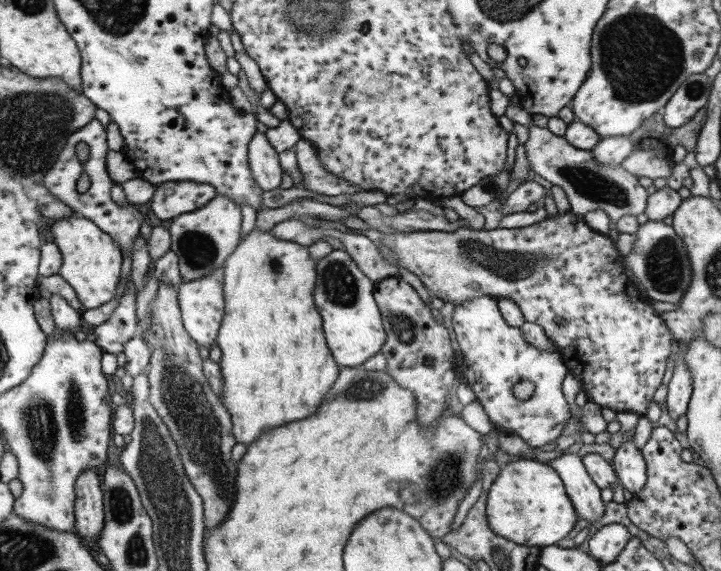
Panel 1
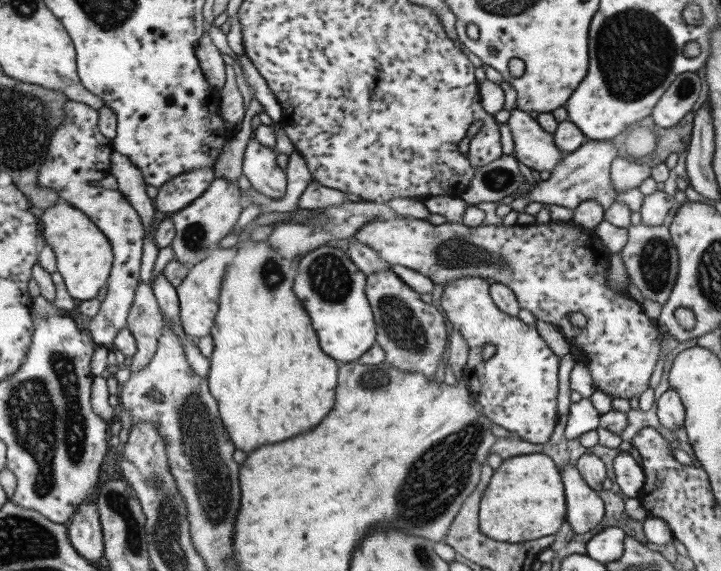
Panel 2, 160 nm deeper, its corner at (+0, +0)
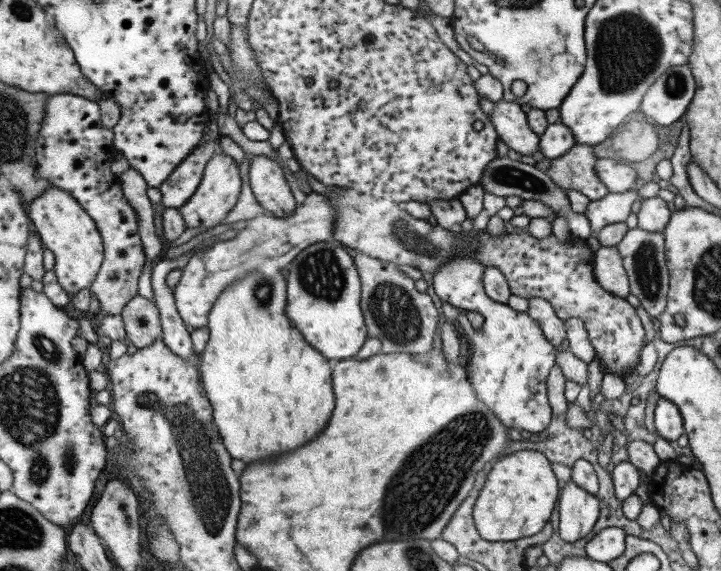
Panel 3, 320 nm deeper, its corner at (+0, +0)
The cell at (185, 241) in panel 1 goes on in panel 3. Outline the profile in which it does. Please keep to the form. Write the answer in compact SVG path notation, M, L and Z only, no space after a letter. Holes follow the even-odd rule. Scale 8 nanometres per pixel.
M223 152L215 153L205 164L199 184L193 194L187 199L185 204L178 208L185 228L201 226L204 228L203 232L205 232L208 228L223 222L229 210L233 208L237 196L239 196L240 186L239 169L233 158Z

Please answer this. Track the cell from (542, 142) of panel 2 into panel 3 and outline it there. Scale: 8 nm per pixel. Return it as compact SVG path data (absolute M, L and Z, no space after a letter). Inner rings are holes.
M501 98L493 103L489 117L497 140L504 142L511 150L525 156L538 150L539 135L529 128L525 113L518 104Z

